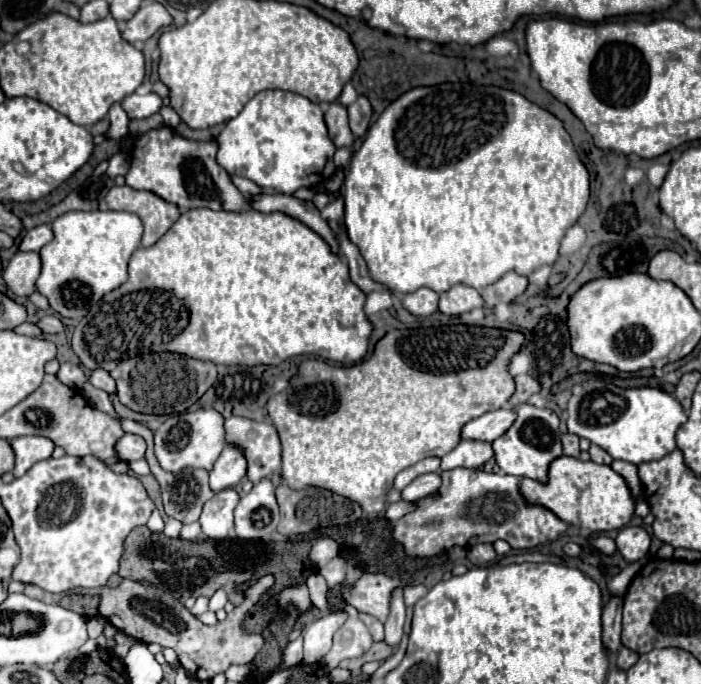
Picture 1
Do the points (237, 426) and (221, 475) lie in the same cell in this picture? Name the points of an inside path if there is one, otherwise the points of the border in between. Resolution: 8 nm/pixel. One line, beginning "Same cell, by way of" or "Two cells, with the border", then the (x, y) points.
Two cells, with the border (228, 444), (238, 447), (243, 452), (244, 458), (247, 462), (246, 478)

